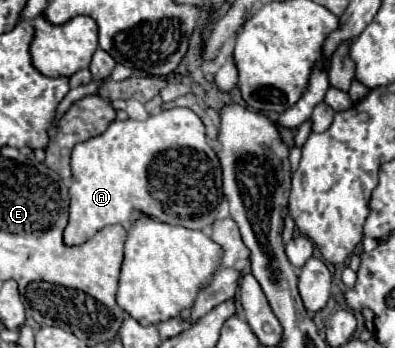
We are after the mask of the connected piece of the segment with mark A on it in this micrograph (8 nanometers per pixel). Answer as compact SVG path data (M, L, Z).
M175 107L161 111L159 115L151 115L145 121L113 121L103 135L75 145L71 153L71 170L73 183L69 187L69 221L63 231L63 243L69 247L89 241L107 225L129 223L135 213L169 225L203 229L217 219L217 207L223 201L219 159L205 137L201 119L191 109Z

